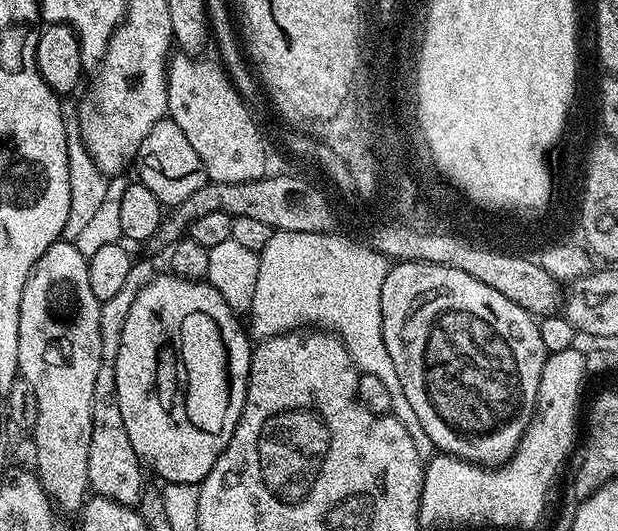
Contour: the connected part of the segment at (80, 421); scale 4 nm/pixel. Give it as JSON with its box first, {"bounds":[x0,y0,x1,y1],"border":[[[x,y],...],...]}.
{"bounds":[17,239,103,513],"border":[[[65,239],[56,240],[43,254],[43,258],[39,258],[39,262],[35,262],[35,266],[23,286],[21,301],[19,302],[19,354],[17,355],[17,370],[20,379],[27,381],[33,387],[33,397],[35,398],[37,417],[31,421],[31,429],[33,428],[33,448],[37,451],[35,475],[40,480],[41,485],[45,487],[46,492],[48,492],[49,499],[53,501],[54,505],[62,513],[64,513],[63,511],[74,511],[73,513],[76,513],[84,505],[91,492],[89,479],[87,478],[87,450],[91,450],[91,430],[93,429],[91,410],[95,402],[95,378],[99,374],[103,363],[103,338],[99,334],[101,300],[95,298],[95,294],[91,290],[91,282],[87,275],[88,265],[89,257],[81,254],[73,242]]]}

